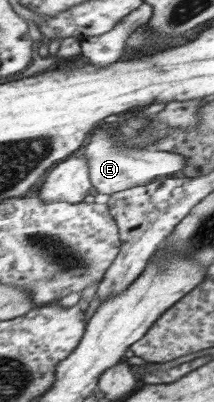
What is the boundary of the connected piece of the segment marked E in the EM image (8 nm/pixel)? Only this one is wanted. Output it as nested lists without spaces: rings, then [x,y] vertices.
[[[97,127],[88,138],[88,146],[84,146],[82,154],[88,160],[88,174],[92,192],[98,194],[114,194],[131,186],[142,186],[154,178],[177,175],[184,163],[176,153],[166,153],[154,148],[134,148],[134,146],[118,146],[106,128]]]

